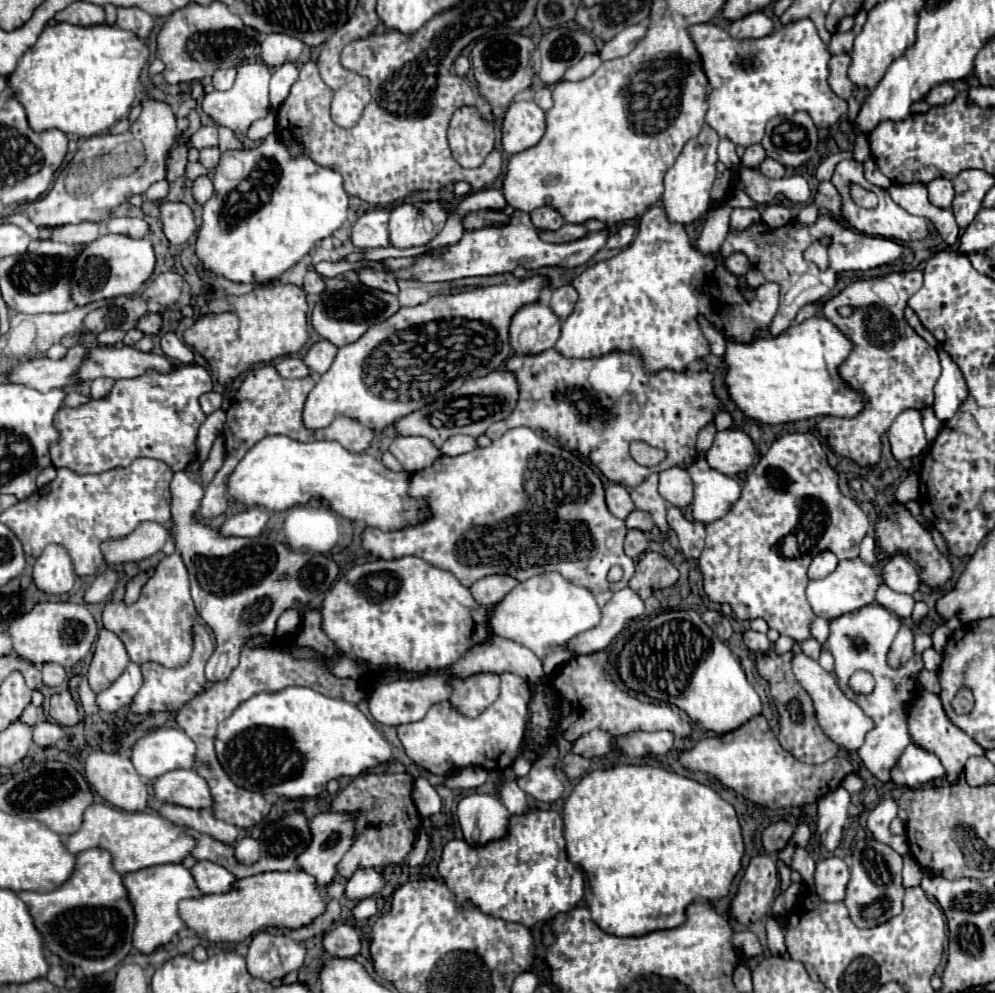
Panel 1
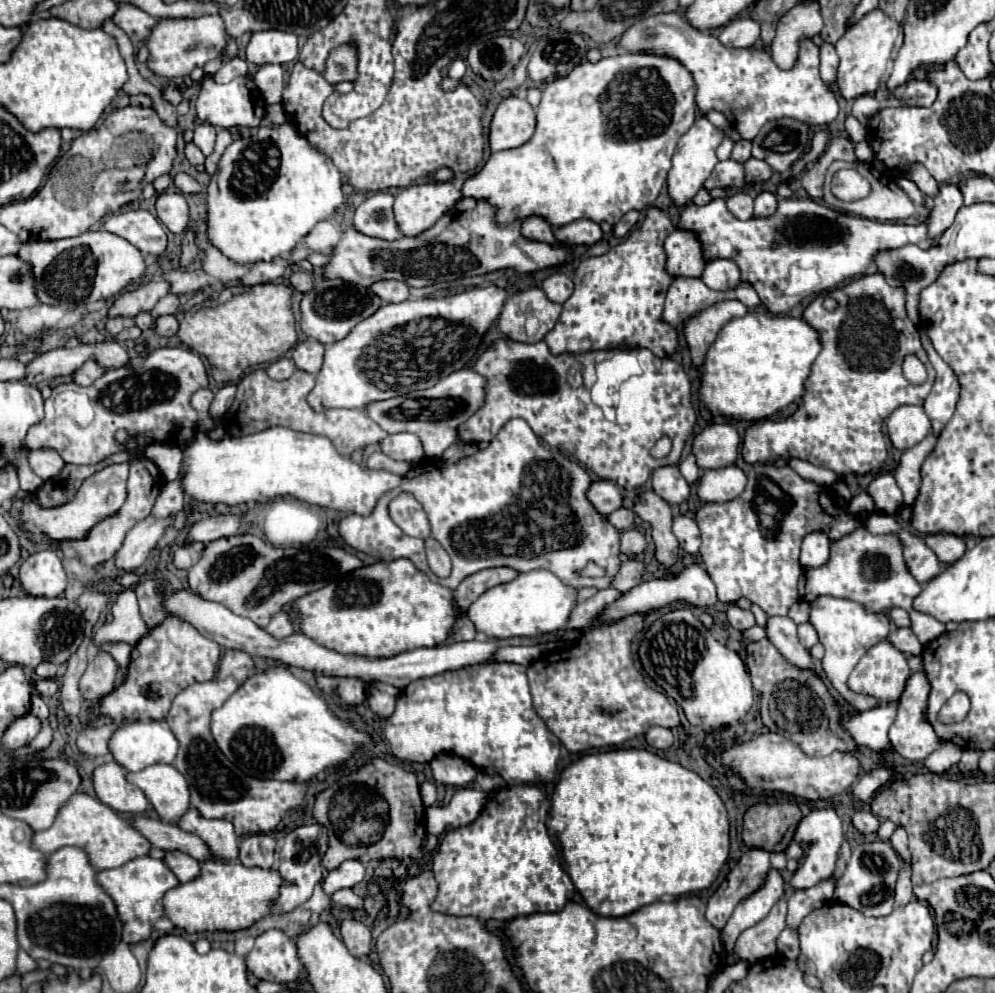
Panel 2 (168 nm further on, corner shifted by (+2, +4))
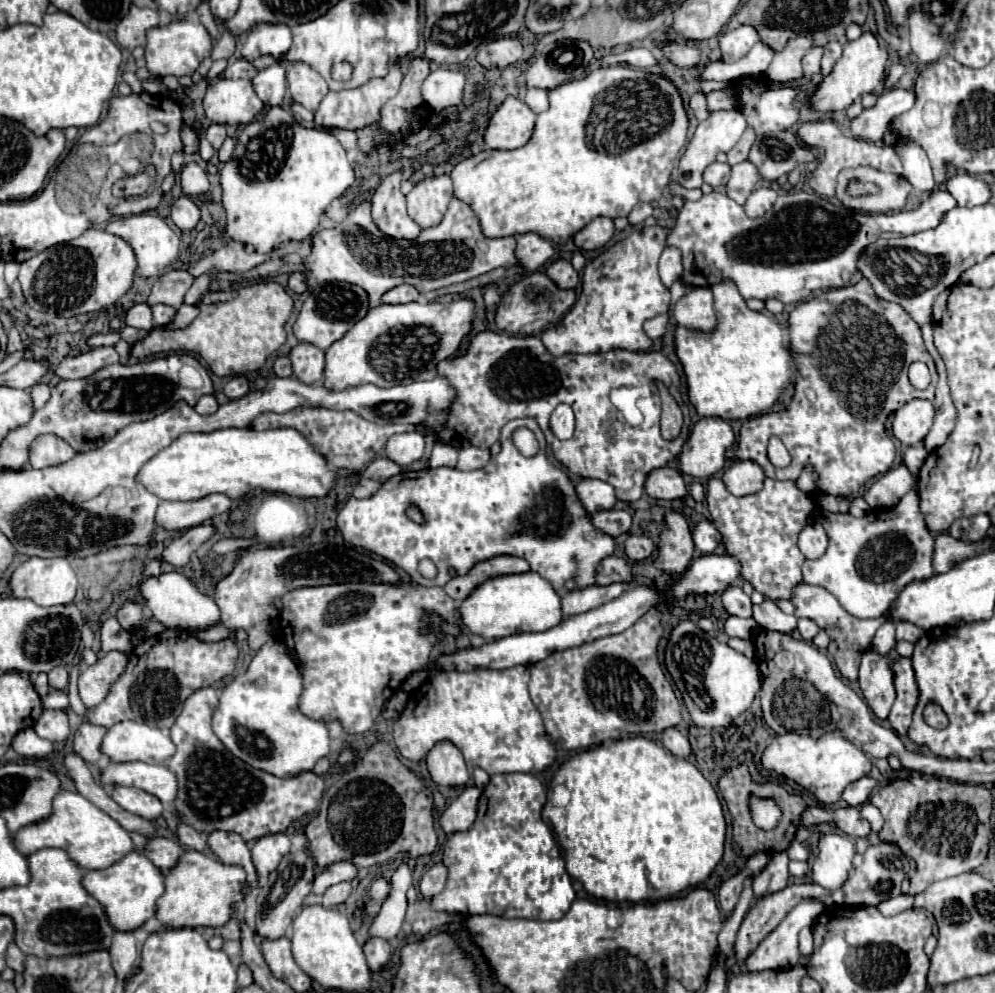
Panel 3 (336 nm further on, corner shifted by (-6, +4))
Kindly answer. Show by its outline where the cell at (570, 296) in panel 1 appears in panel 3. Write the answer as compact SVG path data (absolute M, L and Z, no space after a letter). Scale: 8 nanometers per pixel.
M555 260L547 266L545 272L557 286L563 286L563 288L575 288L579 282L579 274L575 272L569 260Z

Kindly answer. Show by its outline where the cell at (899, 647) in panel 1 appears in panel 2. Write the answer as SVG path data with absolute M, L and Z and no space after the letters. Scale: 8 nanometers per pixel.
M887 640L873 646L851 672L847 686L853 692L869 694L881 702L897 700L911 676L907 656Z

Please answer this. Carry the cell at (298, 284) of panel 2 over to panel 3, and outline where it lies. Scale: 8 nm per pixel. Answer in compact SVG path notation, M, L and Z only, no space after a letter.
M293 272L293 274L289 276L289 288L291 288L293 292L297 292L297 294L307 292L307 278L305 278L305 274L303 274L303 272Z

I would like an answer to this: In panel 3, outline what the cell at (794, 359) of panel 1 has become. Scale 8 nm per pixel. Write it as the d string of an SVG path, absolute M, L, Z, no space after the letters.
M719 282L711 290L717 316L715 330L701 332L683 326L675 328L675 352L679 362L683 364L689 400L699 416L721 416L723 420L747 420L753 414L769 412L773 402L789 384L789 376L795 374L793 354L787 344L787 334L783 328L779 328L775 318L767 316L765 312L749 310L733 282Z

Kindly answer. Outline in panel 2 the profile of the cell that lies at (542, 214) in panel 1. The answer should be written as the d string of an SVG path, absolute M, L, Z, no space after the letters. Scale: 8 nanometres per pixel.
M529 216L529 218L523 220L523 236L531 238L531 240L555 244L555 238L553 238L553 232L551 232L551 224L541 216Z

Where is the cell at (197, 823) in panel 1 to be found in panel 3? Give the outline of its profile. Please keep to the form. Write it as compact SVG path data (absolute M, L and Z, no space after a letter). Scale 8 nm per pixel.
M215 832L207 836L207 842L213 850L213 854L223 862L231 866L243 866L247 874L247 888L257 888L257 872L251 862L249 846L239 838L235 832Z

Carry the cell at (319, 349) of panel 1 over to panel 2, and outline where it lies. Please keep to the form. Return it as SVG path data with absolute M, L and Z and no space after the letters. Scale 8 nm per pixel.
M305 340L305 342L299 342L293 350L293 362L299 370L305 370L309 374L317 374L323 366L323 352L325 352L325 346L319 342L319 340Z

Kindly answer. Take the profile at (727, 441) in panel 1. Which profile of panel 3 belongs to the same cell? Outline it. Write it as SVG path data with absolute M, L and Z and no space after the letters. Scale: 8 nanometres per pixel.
M701 418L679 452L679 470L693 478L711 478L725 468L725 450L735 444L729 422Z

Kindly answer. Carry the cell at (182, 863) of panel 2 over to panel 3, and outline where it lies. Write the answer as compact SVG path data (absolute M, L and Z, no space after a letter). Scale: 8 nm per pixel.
M153 836L147 838L147 846L143 850L143 854L161 870L169 870L171 866L175 866L175 862L181 856L181 846L171 840L171 838L163 838L163 836Z

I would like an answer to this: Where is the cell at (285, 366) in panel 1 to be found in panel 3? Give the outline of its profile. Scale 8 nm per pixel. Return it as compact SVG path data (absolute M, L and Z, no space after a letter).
M277 356L275 358L275 364L273 364L273 372L277 378L287 378L287 376L293 376L293 370L291 370L291 362L287 356Z

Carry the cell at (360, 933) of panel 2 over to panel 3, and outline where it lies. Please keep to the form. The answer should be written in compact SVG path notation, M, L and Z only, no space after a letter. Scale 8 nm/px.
M371 938L371 940L365 942L363 952L365 952L365 956L367 956L369 968L371 968L373 972L379 972L379 970L389 962L391 946L389 946L389 942L383 940L383 938Z

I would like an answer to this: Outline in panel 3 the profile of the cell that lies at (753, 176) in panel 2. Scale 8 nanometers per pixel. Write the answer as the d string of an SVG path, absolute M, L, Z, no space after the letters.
M741 162L731 166L731 176L729 182L725 186L727 196L731 200L735 200L737 204L743 204L747 200L747 194L753 192L753 188L759 184L759 172L755 170L755 166L751 166L751 162Z

